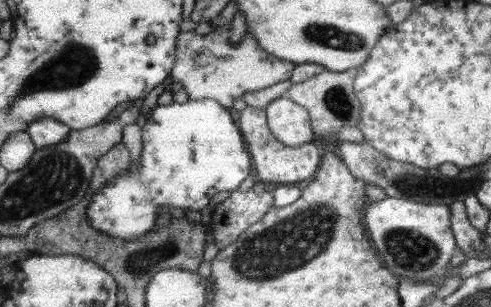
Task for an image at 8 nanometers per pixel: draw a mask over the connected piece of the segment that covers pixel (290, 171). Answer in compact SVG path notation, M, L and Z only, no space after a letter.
M247 105L245 109L235 114L239 130L248 146L251 158L253 158L259 181L282 182L285 185L293 183L301 186L313 178L322 160L317 145L313 145L312 142L296 147L283 144L270 131L265 109Z

